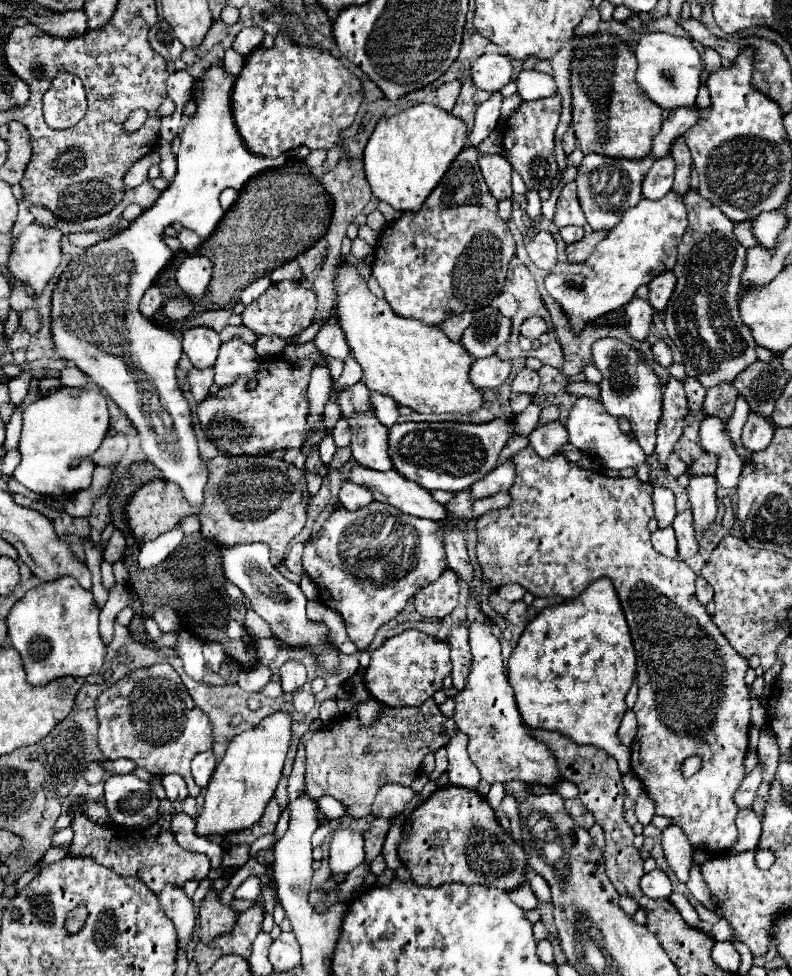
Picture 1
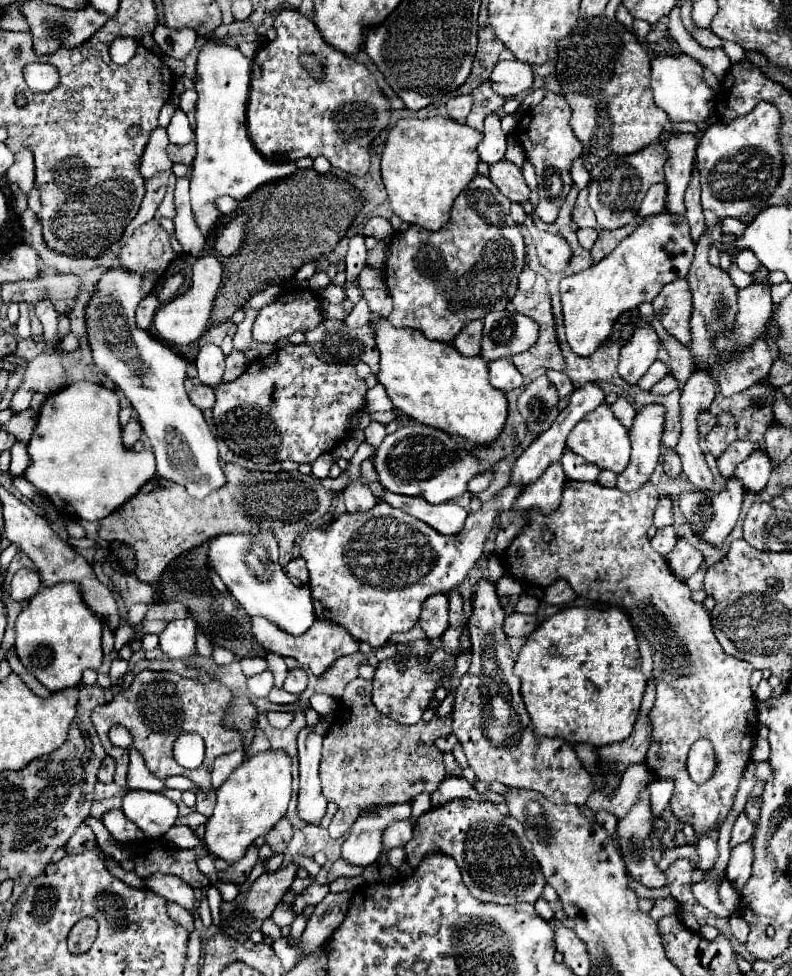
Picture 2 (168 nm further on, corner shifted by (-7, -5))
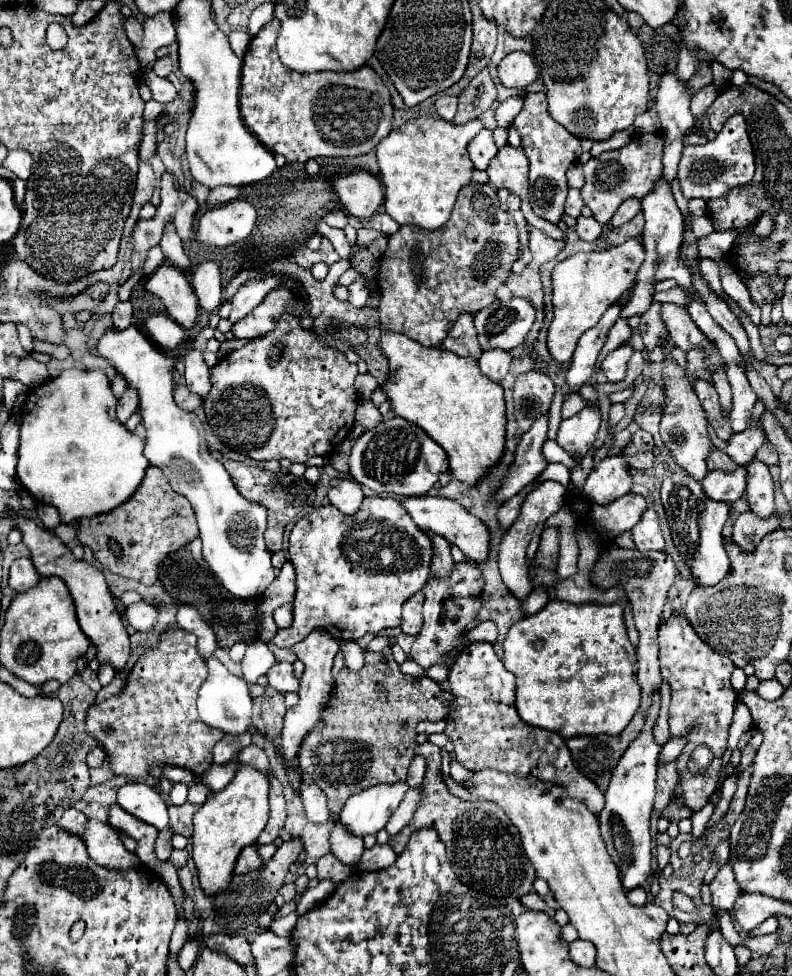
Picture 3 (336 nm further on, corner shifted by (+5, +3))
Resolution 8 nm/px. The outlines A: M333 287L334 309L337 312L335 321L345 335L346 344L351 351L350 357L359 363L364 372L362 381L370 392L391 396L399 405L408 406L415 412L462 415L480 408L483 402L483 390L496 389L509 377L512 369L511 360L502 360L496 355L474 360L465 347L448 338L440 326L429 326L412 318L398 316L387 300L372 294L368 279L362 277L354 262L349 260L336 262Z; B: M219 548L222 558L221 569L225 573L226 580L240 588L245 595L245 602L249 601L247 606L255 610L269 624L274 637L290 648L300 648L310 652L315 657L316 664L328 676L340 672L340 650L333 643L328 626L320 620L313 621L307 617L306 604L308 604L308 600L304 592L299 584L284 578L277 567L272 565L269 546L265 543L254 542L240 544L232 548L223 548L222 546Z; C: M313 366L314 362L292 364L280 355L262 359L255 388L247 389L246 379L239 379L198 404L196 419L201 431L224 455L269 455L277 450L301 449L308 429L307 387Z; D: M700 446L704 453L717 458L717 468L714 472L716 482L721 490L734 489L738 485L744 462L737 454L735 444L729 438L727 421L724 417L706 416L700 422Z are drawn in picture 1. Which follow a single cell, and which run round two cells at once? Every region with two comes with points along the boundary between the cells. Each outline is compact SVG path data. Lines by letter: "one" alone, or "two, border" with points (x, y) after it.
A: two, border (474, 360), (468, 371), (468, 379), (481, 391)
B: one
C: one
D: one

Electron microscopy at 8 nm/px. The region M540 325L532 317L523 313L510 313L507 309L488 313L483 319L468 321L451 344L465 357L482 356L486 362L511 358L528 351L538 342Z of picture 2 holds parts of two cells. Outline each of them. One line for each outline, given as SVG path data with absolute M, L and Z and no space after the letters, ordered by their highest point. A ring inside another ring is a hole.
M492 311L483 319L481 356L492 362L522 354L538 342L539 329L539 323L523 313Z
M474 319L456 335L451 344L465 357L481 356L481 341L483 338L483 320Z

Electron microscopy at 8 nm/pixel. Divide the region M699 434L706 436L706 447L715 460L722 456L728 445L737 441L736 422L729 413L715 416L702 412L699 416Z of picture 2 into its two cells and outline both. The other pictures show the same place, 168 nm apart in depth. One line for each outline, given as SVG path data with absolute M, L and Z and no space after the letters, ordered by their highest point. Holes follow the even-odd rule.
M702 412L699 416L699 434L707 436L707 433L716 428L717 424L719 424L717 416L712 415L710 412Z
M721 413L718 415L719 424L716 428L710 430L706 436L706 447L710 456L715 460L722 456L728 445L733 441L737 441L736 422L729 413Z

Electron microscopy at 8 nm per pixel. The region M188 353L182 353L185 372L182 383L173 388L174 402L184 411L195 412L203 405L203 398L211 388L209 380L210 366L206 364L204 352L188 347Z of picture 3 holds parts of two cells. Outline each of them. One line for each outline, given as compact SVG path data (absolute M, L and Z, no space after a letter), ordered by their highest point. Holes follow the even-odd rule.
M188 347L188 353L182 353L185 372L182 383L186 384L197 396L207 398L211 388L209 380L210 366L206 364L204 352Z
M179 383L173 388L174 402L184 411L195 412L203 405L203 397L197 396L186 384Z

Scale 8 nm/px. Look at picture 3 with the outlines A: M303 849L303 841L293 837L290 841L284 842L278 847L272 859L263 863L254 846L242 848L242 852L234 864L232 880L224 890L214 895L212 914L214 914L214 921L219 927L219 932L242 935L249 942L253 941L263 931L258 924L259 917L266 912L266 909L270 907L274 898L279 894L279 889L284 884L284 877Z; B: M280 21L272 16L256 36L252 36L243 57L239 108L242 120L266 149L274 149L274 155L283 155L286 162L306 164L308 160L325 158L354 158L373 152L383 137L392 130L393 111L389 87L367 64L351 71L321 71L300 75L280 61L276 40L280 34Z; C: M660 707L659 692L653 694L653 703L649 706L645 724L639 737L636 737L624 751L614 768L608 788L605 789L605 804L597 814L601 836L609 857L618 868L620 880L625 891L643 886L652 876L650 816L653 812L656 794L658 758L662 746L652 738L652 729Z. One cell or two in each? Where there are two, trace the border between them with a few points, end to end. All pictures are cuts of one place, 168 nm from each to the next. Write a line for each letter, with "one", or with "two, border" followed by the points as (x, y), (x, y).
A: two, border (264, 863), (251, 871), (233, 876)
B: one
C: one

